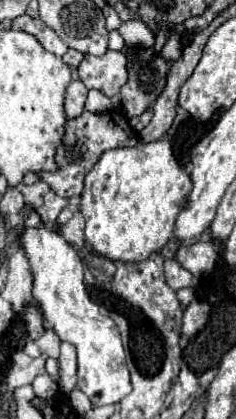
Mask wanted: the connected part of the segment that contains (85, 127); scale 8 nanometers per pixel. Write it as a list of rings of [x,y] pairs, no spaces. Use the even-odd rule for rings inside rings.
[[[83,113],[77,119],[71,119],[65,123],[65,139],[63,145],[57,149],[57,165],[59,169],[53,173],[39,173],[43,181],[49,183],[49,187],[59,197],[79,197],[83,191],[85,175],[91,171],[91,167],[99,161],[99,157],[115,147],[135,147],[137,137],[133,129],[129,127],[125,115],[121,113]]]

